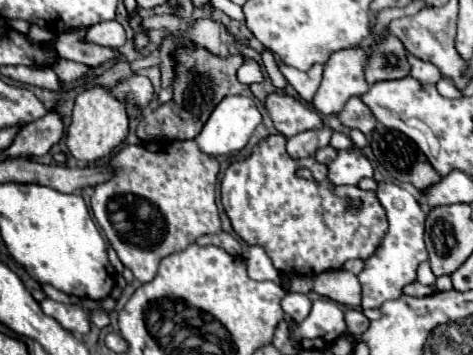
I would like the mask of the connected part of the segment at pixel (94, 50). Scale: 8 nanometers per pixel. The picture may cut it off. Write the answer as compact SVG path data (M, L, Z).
M69 29L57 35L57 55L63 59L71 59L77 63L83 63L87 67L99 67L101 63L117 57L115 49L101 47L95 43L85 41L87 29Z

